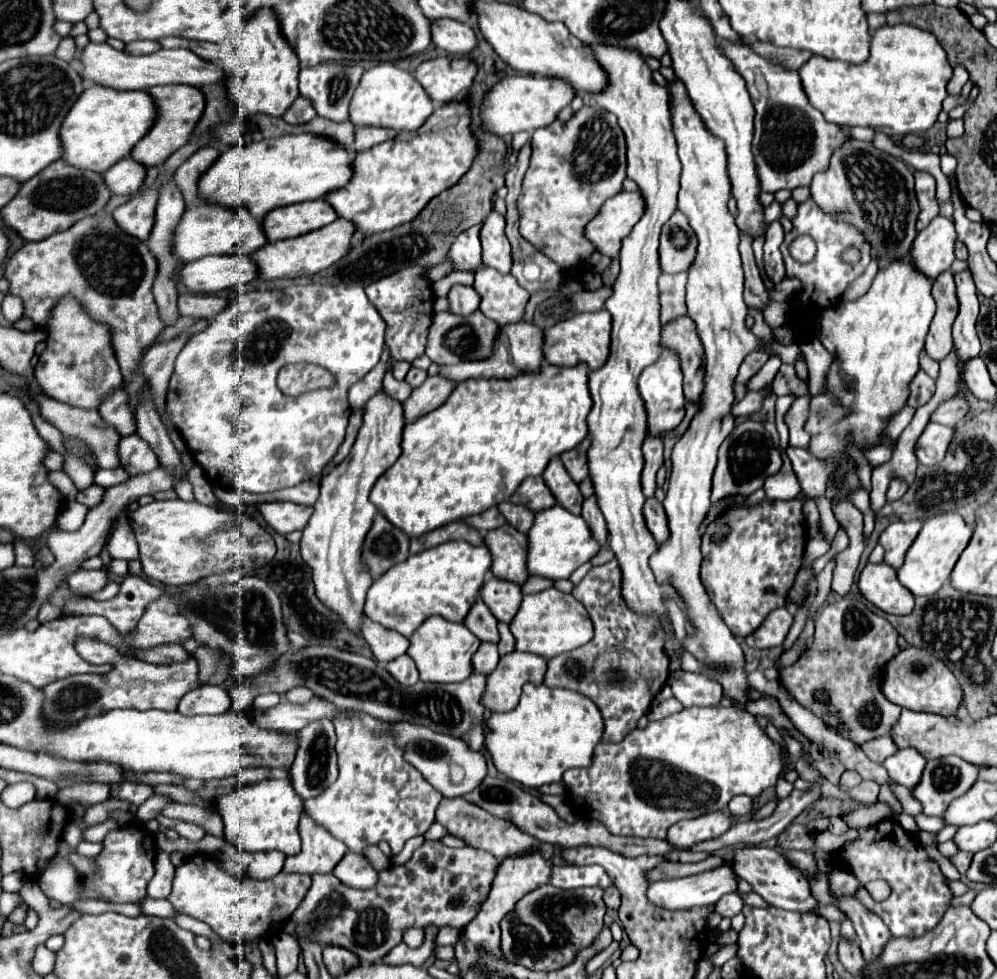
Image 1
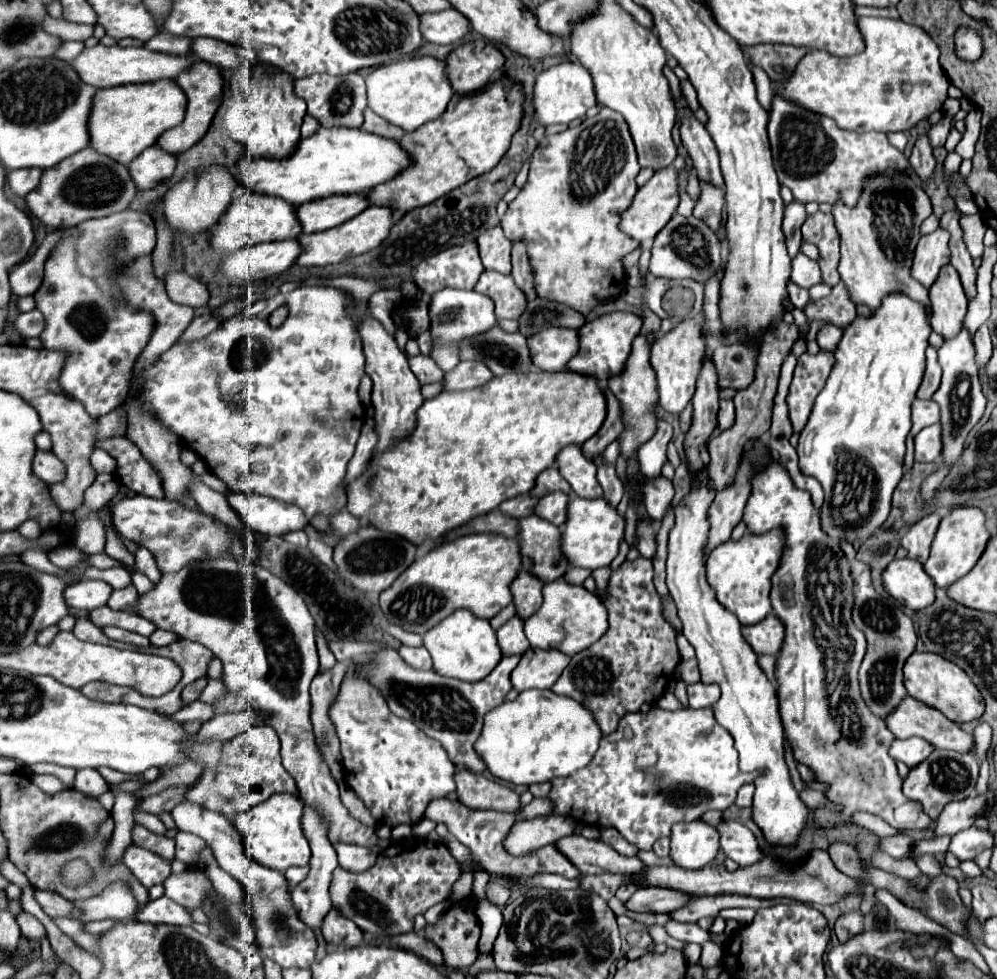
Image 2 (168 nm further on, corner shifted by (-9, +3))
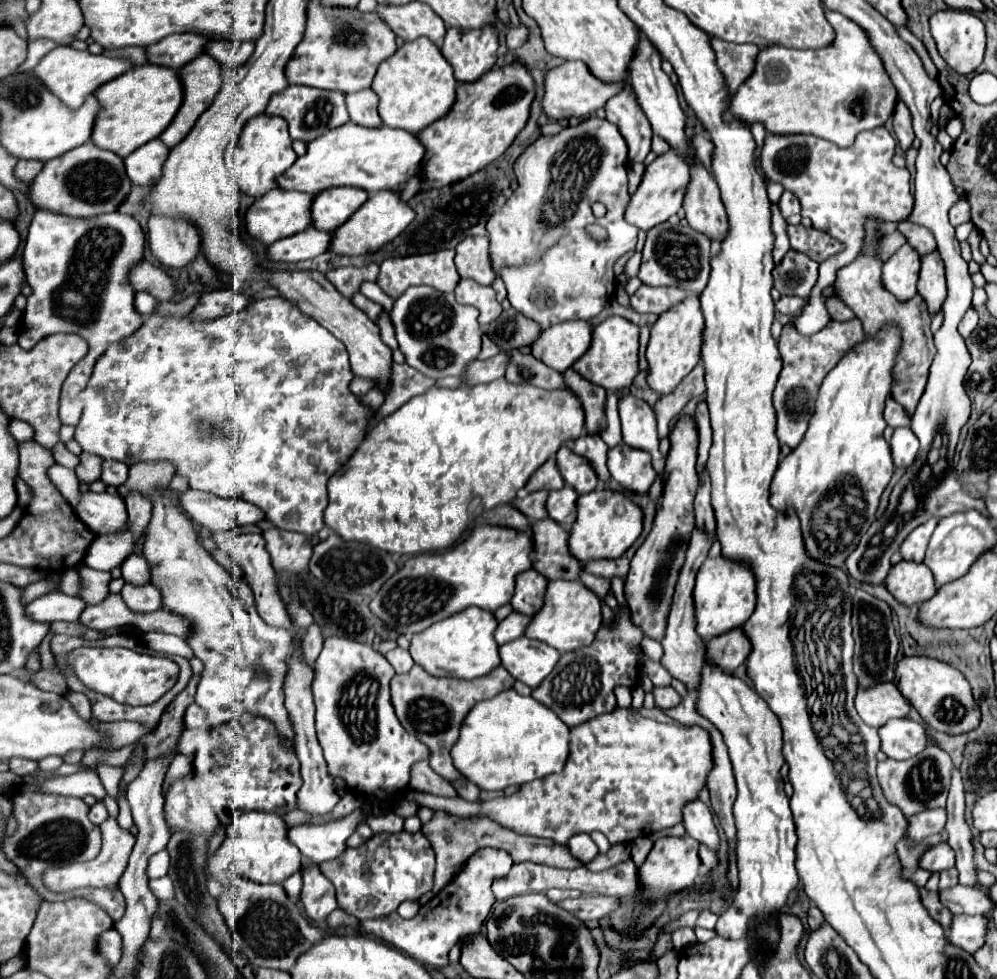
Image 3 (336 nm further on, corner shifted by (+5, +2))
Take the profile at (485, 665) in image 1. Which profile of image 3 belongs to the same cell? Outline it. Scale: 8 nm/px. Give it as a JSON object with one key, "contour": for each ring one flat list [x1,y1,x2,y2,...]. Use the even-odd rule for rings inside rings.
{"contour":[[512,612,502,622,498,622,496,632,494,632,494,640,502,646,502,644,508,644,508,642,520,638,524,634,524,628,528,626,528,620,530,620,530,616]]}

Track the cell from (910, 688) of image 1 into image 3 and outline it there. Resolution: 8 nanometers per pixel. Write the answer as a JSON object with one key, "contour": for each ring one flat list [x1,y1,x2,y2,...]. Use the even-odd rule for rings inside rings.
{"contour":[[906,656,896,666,894,682,900,688,902,696,918,710,922,720,936,730,948,734,964,734,980,724,980,708,972,698,968,680,964,680,964,676,956,672,956,668,950,668,940,660,924,656]]}

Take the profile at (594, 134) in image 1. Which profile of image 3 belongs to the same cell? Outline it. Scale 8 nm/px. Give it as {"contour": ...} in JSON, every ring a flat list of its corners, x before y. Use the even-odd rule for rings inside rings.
{"contour":[[590,116,578,126,568,126,558,134,540,136,532,142,514,164,518,188,506,200,506,204,494,212,486,224,490,238,492,266,502,276,510,304,524,316,536,320,542,330,566,322,566,320,590,320,600,314,604,304,616,290,614,262,636,246,638,230,624,222,624,210,628,204,628,178,626,178,626,142,618,128,608,120],[602,202,608,212,602,220,596,220,590,204],[588,224,600,224,608,230,606,242,596,242,586,234]]}

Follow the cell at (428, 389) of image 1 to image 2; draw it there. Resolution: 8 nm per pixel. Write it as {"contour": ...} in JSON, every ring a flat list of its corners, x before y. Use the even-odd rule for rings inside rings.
{"contour":[[462,361,454,371,446,373,446,389,452,391,470,391,486,385,494,373,482,361]]}

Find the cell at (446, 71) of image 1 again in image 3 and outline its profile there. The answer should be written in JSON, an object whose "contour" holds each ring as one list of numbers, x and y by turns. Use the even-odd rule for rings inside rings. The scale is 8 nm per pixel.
{"contour":[[490,26,482,30,448,28,440,50,452,64,456,80,472,82,494,68,498,56,498,32]]}

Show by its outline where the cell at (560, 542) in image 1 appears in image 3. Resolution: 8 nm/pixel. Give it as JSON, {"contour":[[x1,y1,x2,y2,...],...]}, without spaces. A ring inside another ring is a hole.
{"contour":[[598,486,594,492,584,494,576,502,576,522,572,524,568,536,568,550,580,562,602,560,602,558,618,558,622,556,632,542,642,532,642,512,640,508,630,502,626,496,608,490,606,486]]}

